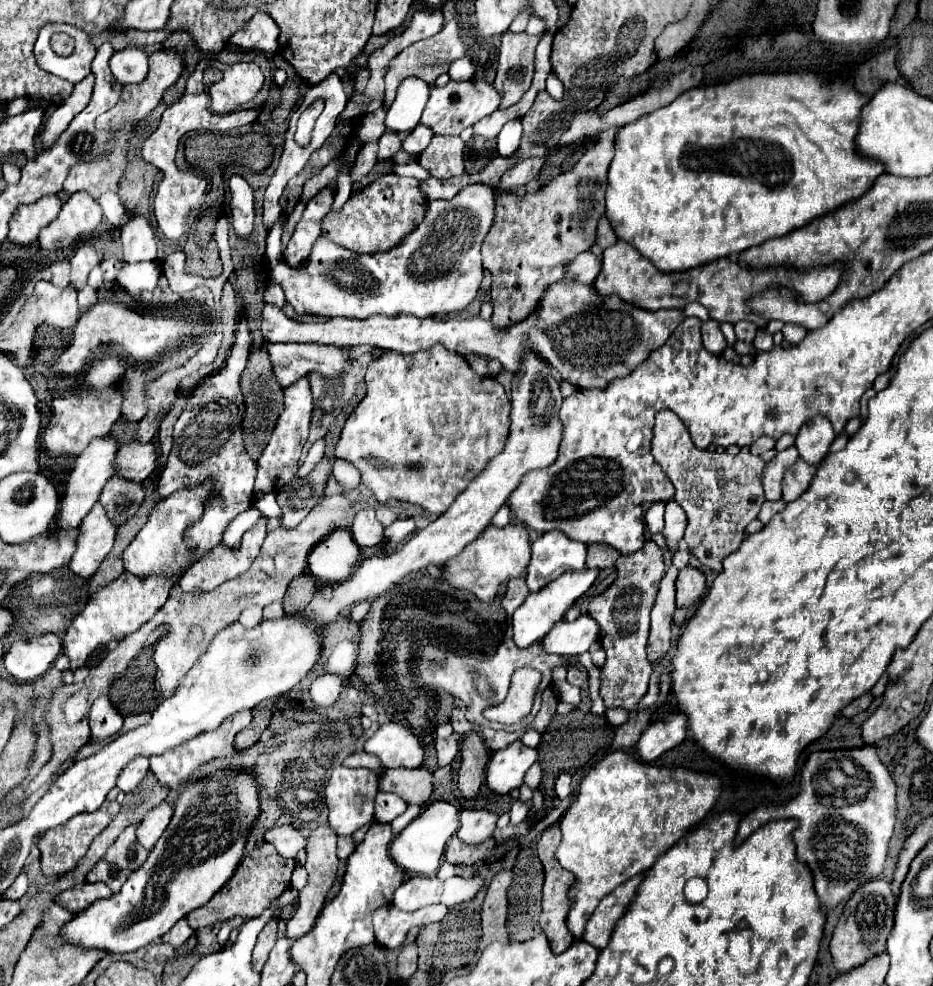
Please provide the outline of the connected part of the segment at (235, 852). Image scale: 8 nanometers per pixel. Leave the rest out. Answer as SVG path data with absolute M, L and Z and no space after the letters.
M215 770L209 778L199 780L197 784L189 784L179 794L175 814L163 836L157 840L155 848L149 852L145 864L129 876L121 892L103 900L95 900L85 910L77 912L67 924L63 924L59 928L57 940L77 948L105 950L109 954L129 954L149 946L165 932L169 932L177 920L187 916L191 910L207 904L211 896L233 876L243 856L247 828L251 828L251 820L255 820L257 814L259 802L255 780L251 780L251 776L247 776L245 772Z

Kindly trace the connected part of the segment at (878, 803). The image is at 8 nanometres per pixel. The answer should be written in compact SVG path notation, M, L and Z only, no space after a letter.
M875 744L847 750L819 750L811 752L801 768L799 792L789 802L773 804L765 802L753 810L741 814L735 842L741 844L759 826L773 820L797 820L799 826L793 830L797 860L807 864L813 874L813 888L821 902L823 914L829 916L847 896L857 892L863 884L873 880L883 872L887 860L887 846L893 836L893 826L897 822L897 786L891 772L879 758L879 748Z

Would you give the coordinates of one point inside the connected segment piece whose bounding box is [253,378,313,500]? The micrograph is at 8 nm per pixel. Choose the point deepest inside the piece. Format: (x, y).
(277, 465)

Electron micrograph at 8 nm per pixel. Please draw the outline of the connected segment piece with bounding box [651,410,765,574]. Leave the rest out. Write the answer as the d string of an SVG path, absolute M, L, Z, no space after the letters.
M661 410L657 414L653 434L653 458L675 484L675 500L687 514L683 540L703 566L719 574L723 572L721 562L741 546L747 524L757 518L765 502L761 484L765 462L751 452L717 454L695 448L685 424L671 410Z

